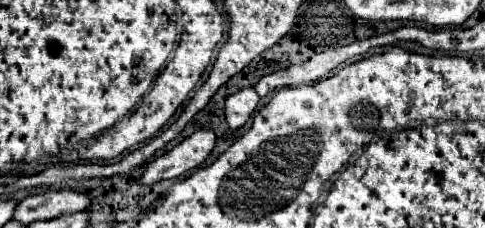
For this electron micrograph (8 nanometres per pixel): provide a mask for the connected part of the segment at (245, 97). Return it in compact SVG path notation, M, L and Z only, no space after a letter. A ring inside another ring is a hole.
M248 87L248 89L242 89L242 91L234 93L234 95L230 95L226 99L226 107L224 107L228 127L230 129L242 127L250 119L250 115L254 113L258 101L260 101L260 97L256 95L254 87Z

